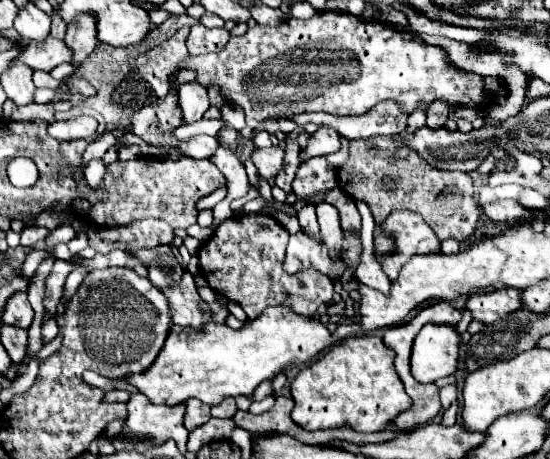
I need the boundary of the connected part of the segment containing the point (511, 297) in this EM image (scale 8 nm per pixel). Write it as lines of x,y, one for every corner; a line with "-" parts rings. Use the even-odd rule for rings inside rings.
513,288
495,290
495,292
481,292
469,296
465,308
471,312
473,320
479,320
481,324
493,324
497,320
503,320
511,312
519,310
521,292

